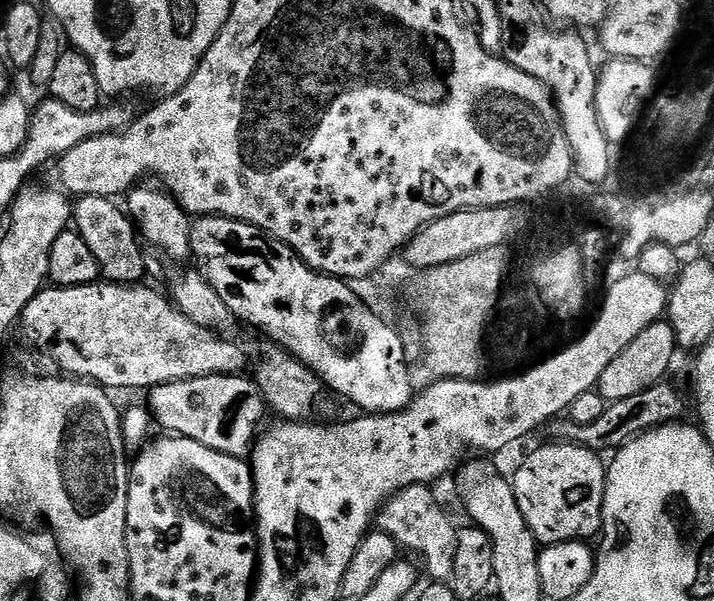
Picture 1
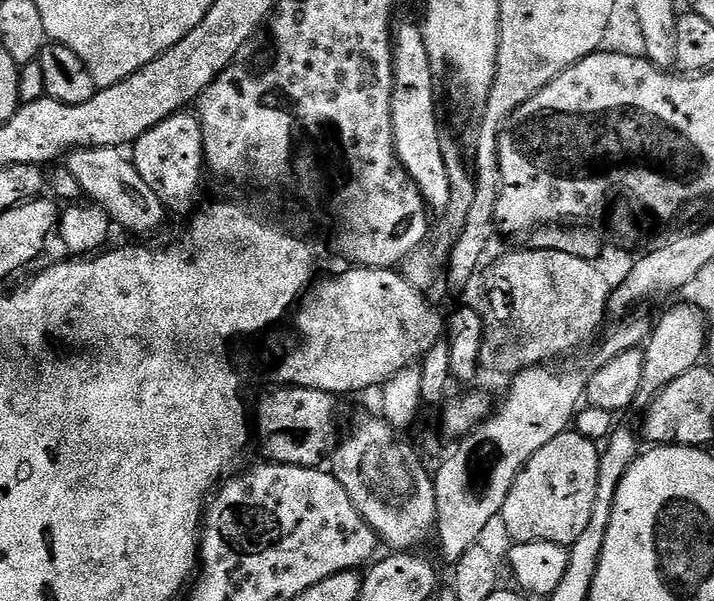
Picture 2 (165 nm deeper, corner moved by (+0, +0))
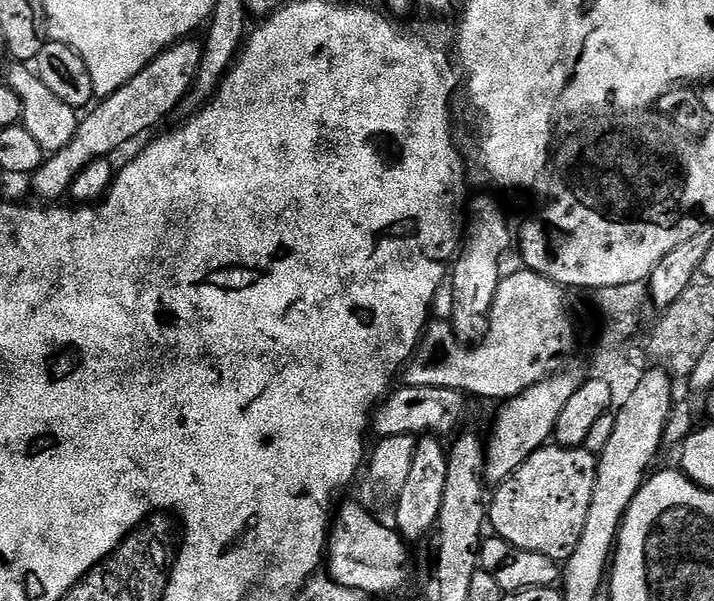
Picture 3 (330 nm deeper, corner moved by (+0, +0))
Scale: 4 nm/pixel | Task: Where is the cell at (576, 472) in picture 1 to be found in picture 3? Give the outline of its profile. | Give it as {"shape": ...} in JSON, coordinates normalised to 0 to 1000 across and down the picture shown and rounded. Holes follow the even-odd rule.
{"shape":[[[769,735],[761,745],[754,747],[748,755],[742,755],[742,762],[737,762],[737,769],[731,769],[731,775],[725,775],[725,782],[717,792],[711,792],[693,814],[695,820],[688,820],[686,844],[682,847],[681,859],[686,867],[686,879],[693,890],[700,892],[709,902],[714,902],[720,908],[725,908],[731,915],[748,915],[748,922],[765,922],[765,928],[780,935],[789,935],[798,928],[798,922],[804,922],[804,908],[810,908],[810,895],[815,895],[815,875],[821,875],[821,855],[826,849],[826,835],[832,829],[832,795],[835,794],[835,769],[838,759],[833,752],[825,752],[822,745],[814,742],[810,745],[790,745],[786,739]]]}

